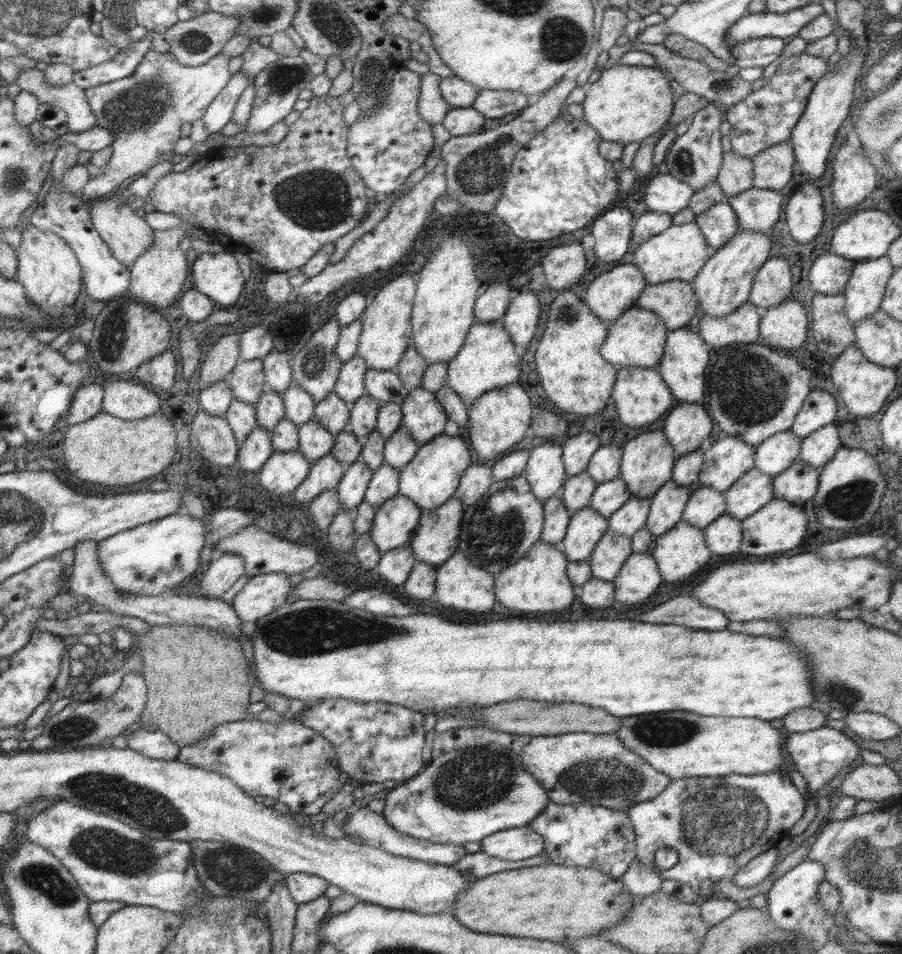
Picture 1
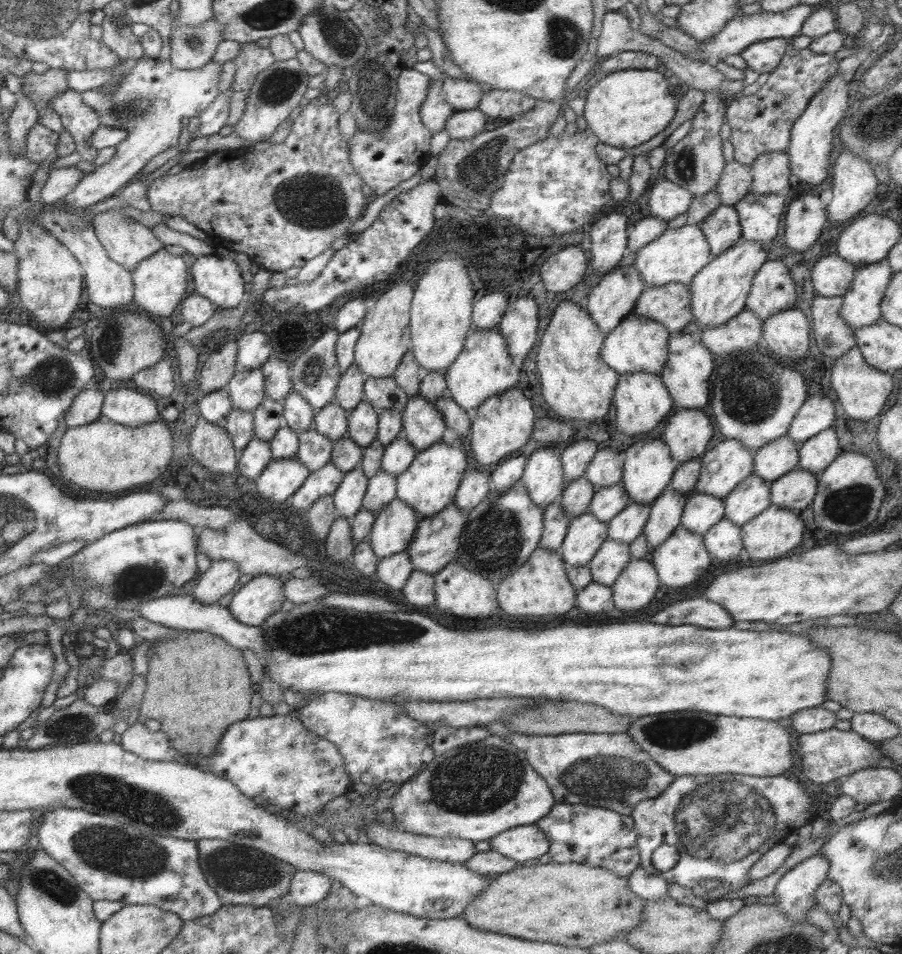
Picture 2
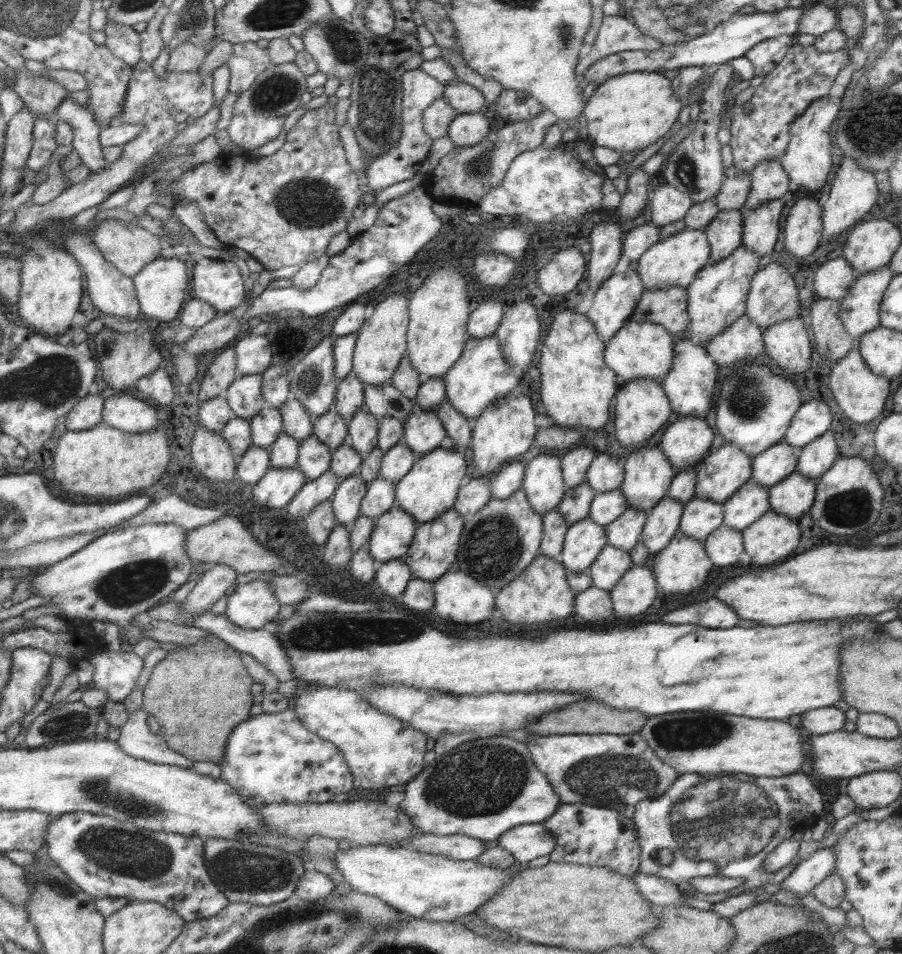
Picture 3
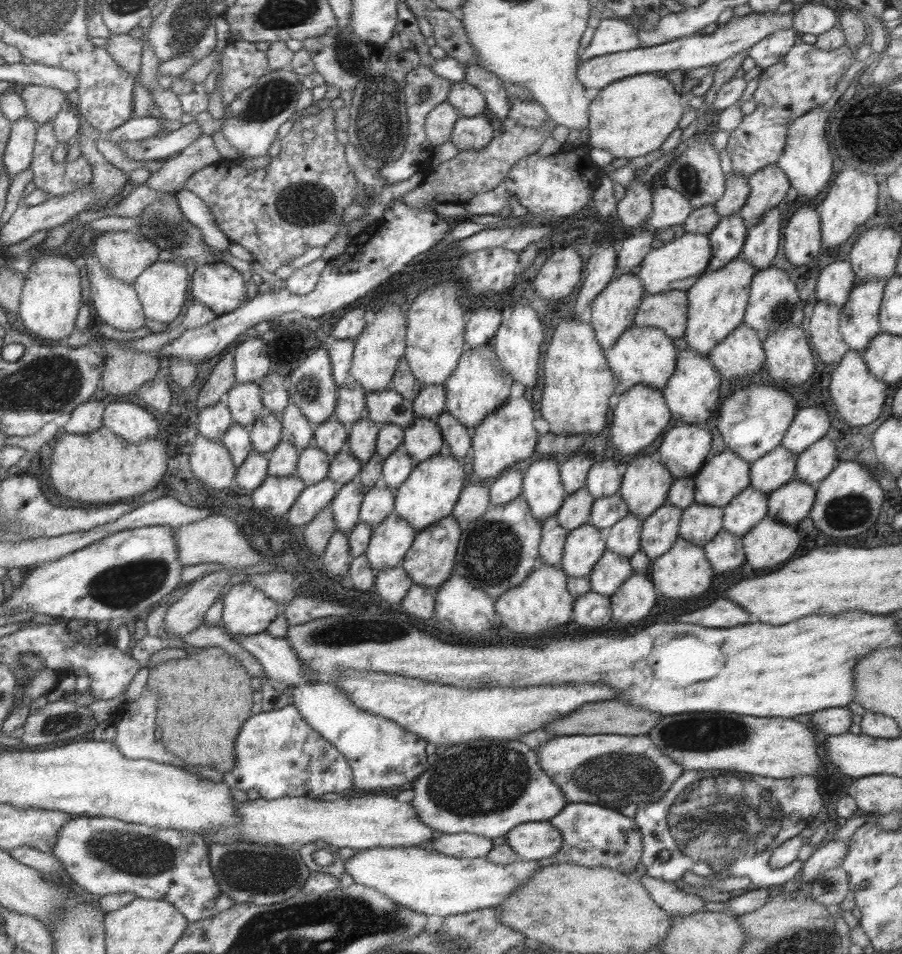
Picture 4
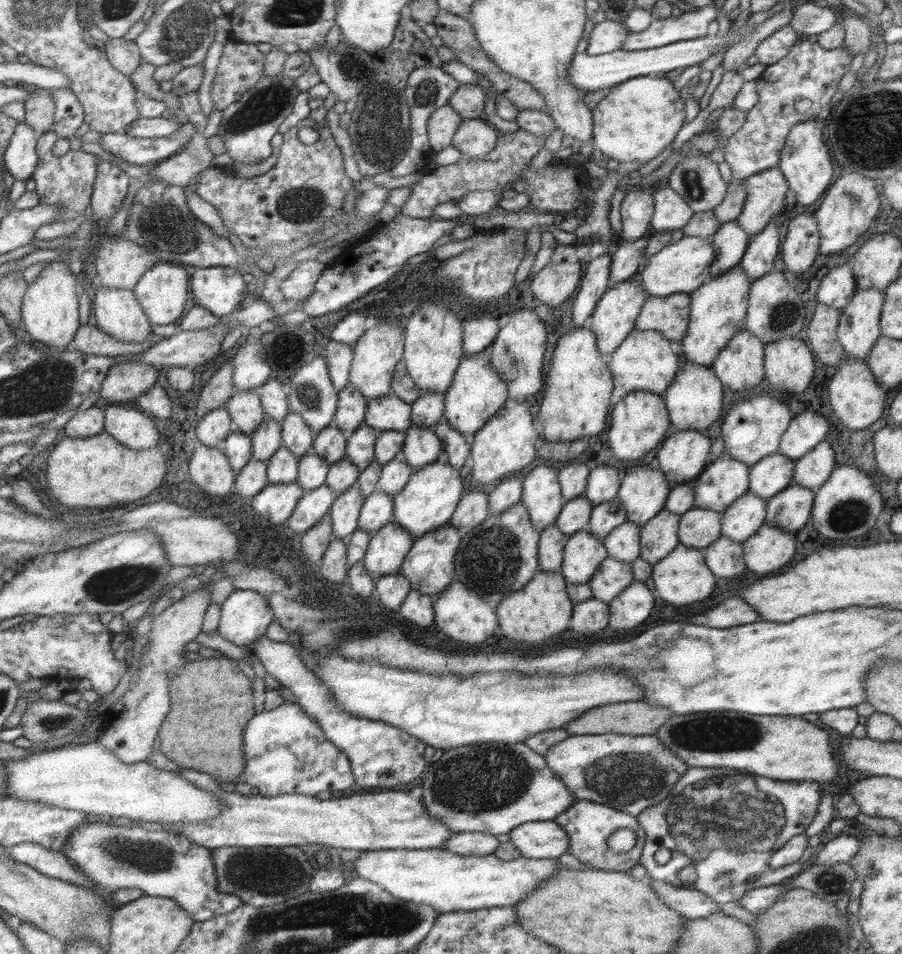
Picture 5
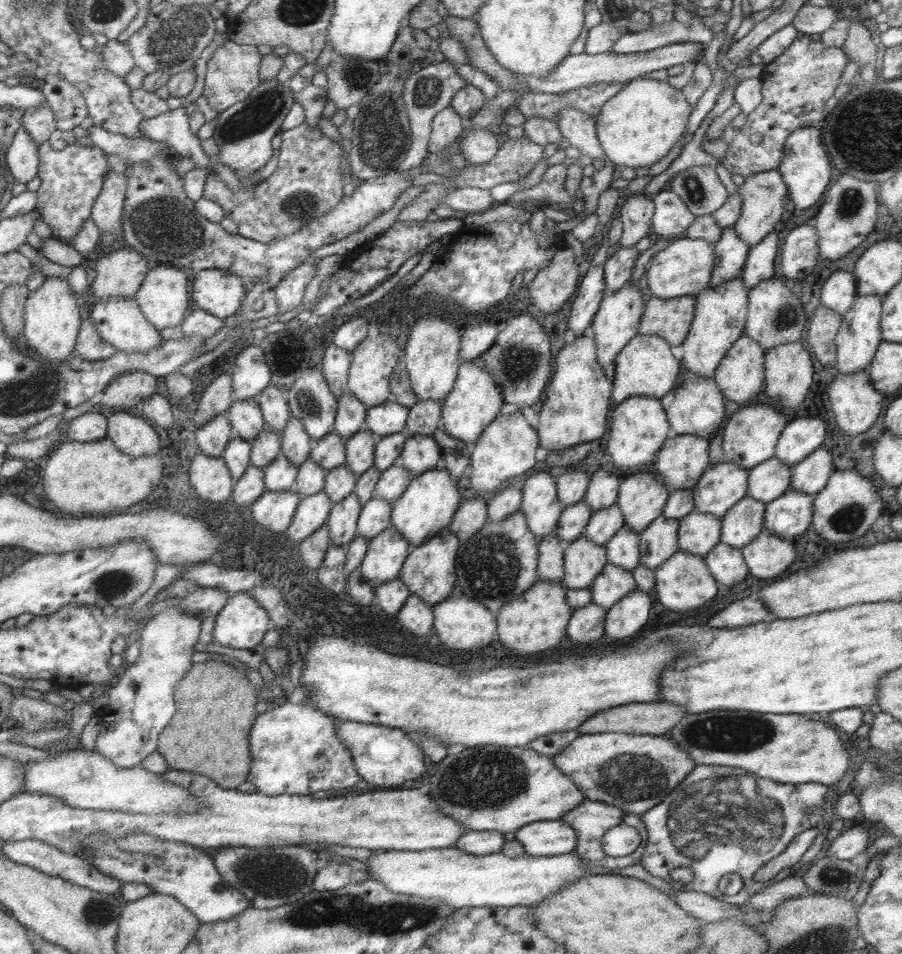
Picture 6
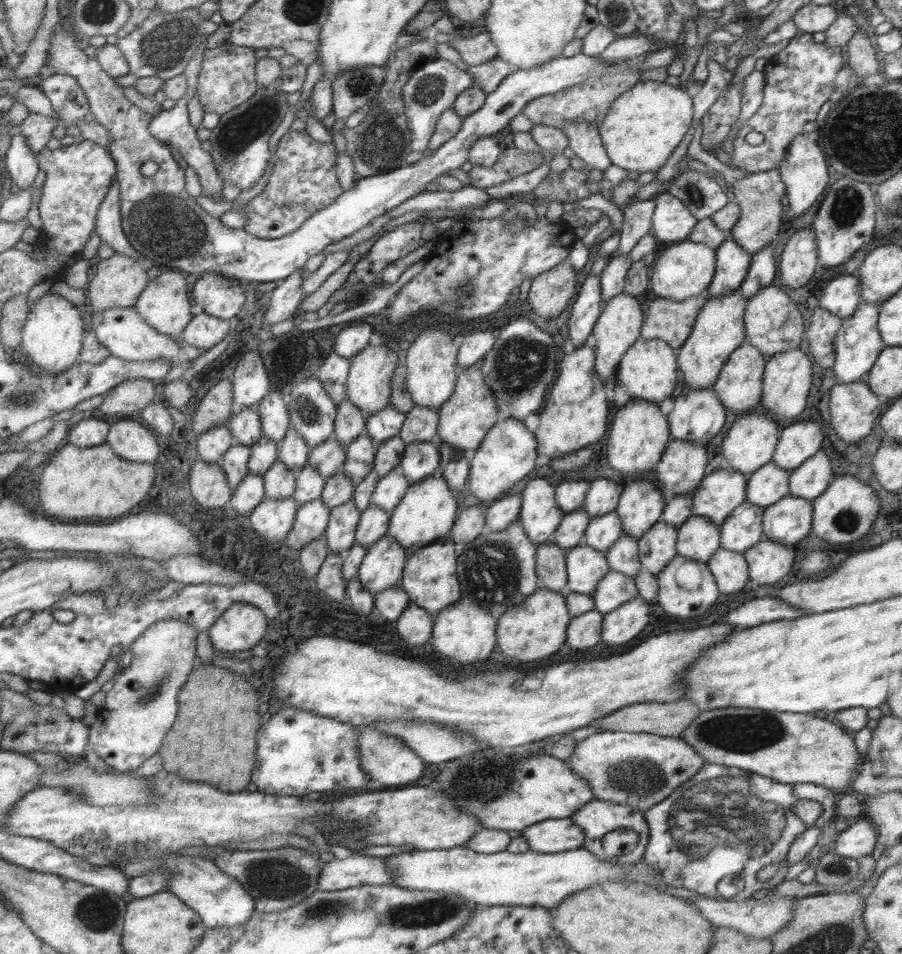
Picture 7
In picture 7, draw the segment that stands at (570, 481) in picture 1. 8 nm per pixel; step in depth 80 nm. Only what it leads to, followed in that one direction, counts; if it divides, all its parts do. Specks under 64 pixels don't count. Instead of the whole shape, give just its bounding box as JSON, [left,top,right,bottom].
[553,508,589,550]

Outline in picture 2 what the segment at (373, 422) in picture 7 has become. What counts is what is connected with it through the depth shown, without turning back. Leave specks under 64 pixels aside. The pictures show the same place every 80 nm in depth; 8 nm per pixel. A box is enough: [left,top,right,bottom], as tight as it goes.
[363,377,409,414]

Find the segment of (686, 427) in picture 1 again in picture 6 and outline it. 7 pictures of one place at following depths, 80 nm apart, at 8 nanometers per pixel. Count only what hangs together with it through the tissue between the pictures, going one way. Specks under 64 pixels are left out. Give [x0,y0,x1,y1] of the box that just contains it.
[654,435,711,489]

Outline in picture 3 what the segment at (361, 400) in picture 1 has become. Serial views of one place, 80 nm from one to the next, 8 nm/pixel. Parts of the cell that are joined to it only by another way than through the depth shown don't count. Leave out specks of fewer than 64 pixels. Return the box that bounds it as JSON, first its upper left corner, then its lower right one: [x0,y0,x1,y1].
[347,407,378,457]

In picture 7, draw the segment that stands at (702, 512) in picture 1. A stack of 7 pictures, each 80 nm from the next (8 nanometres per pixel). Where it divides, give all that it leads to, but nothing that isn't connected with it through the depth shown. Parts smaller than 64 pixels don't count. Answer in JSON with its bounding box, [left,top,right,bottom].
[676,516,720,563]

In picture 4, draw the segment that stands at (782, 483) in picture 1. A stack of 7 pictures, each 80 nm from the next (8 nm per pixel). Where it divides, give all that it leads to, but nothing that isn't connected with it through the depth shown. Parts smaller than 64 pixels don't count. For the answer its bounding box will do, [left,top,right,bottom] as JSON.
[766,476,814,527]

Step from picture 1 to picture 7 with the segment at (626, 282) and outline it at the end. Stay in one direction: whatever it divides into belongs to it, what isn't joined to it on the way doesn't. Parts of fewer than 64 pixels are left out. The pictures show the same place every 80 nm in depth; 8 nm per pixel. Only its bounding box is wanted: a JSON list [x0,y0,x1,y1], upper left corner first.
[592,291,644,384]

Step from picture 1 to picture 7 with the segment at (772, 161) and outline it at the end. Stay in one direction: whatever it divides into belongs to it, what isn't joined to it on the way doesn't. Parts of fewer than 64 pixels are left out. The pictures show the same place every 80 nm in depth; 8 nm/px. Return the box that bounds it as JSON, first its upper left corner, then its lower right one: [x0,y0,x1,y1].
[729,169,786,256]

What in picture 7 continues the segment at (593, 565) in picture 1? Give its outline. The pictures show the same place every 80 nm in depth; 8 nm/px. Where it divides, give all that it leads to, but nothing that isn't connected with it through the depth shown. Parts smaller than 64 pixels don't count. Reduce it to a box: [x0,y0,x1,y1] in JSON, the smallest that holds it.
[591,569,638,614]

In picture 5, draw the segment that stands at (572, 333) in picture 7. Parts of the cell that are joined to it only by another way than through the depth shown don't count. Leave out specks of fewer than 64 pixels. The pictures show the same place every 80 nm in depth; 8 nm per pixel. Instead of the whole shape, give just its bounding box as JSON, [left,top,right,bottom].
[571,253,611,327]

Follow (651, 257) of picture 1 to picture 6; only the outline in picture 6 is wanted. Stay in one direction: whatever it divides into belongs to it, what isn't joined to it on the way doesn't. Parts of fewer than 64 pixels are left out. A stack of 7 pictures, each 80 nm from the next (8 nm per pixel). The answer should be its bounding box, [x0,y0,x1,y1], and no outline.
[645,238,714,299]

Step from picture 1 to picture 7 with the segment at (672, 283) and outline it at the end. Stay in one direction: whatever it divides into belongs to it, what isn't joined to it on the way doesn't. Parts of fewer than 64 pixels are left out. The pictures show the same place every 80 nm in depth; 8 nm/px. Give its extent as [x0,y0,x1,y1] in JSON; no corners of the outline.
[640,291,706,348]

